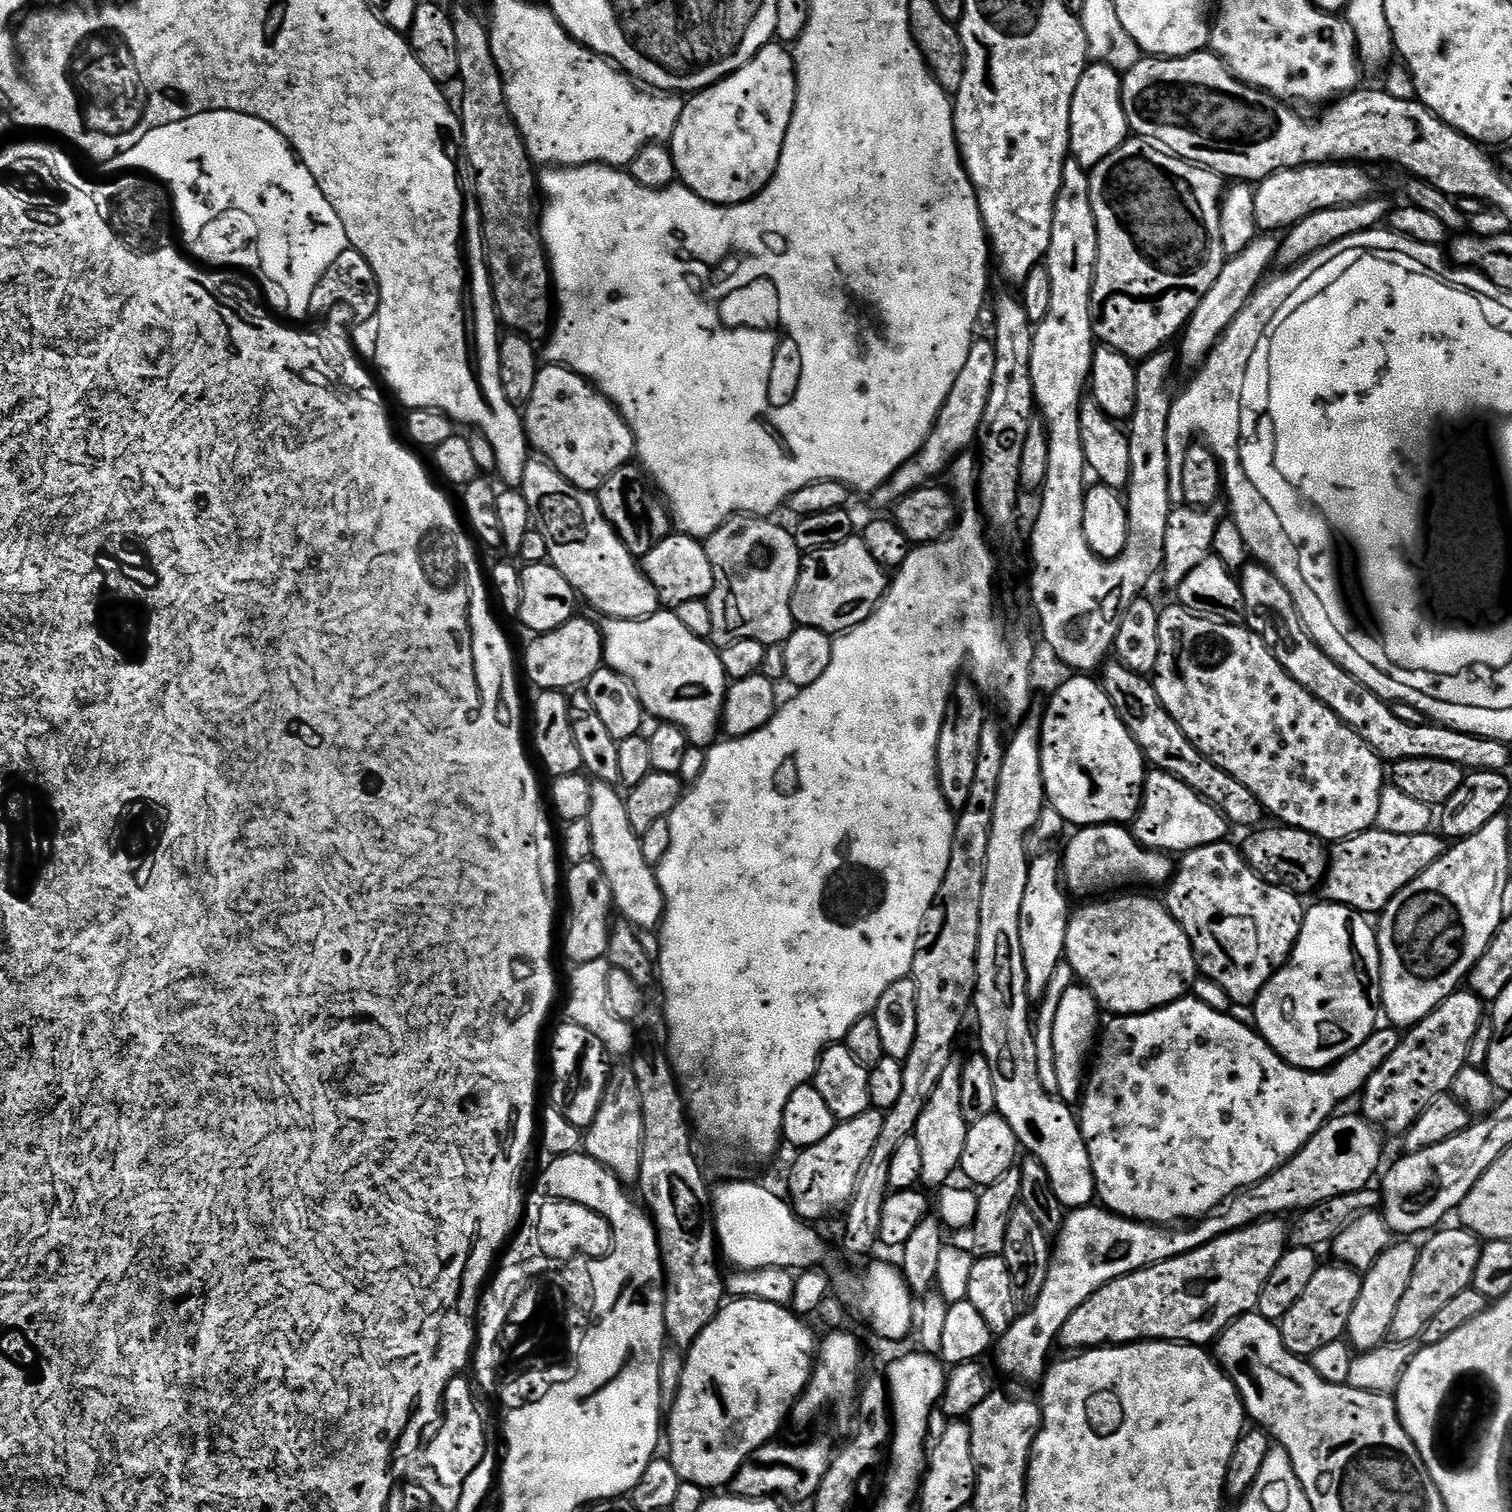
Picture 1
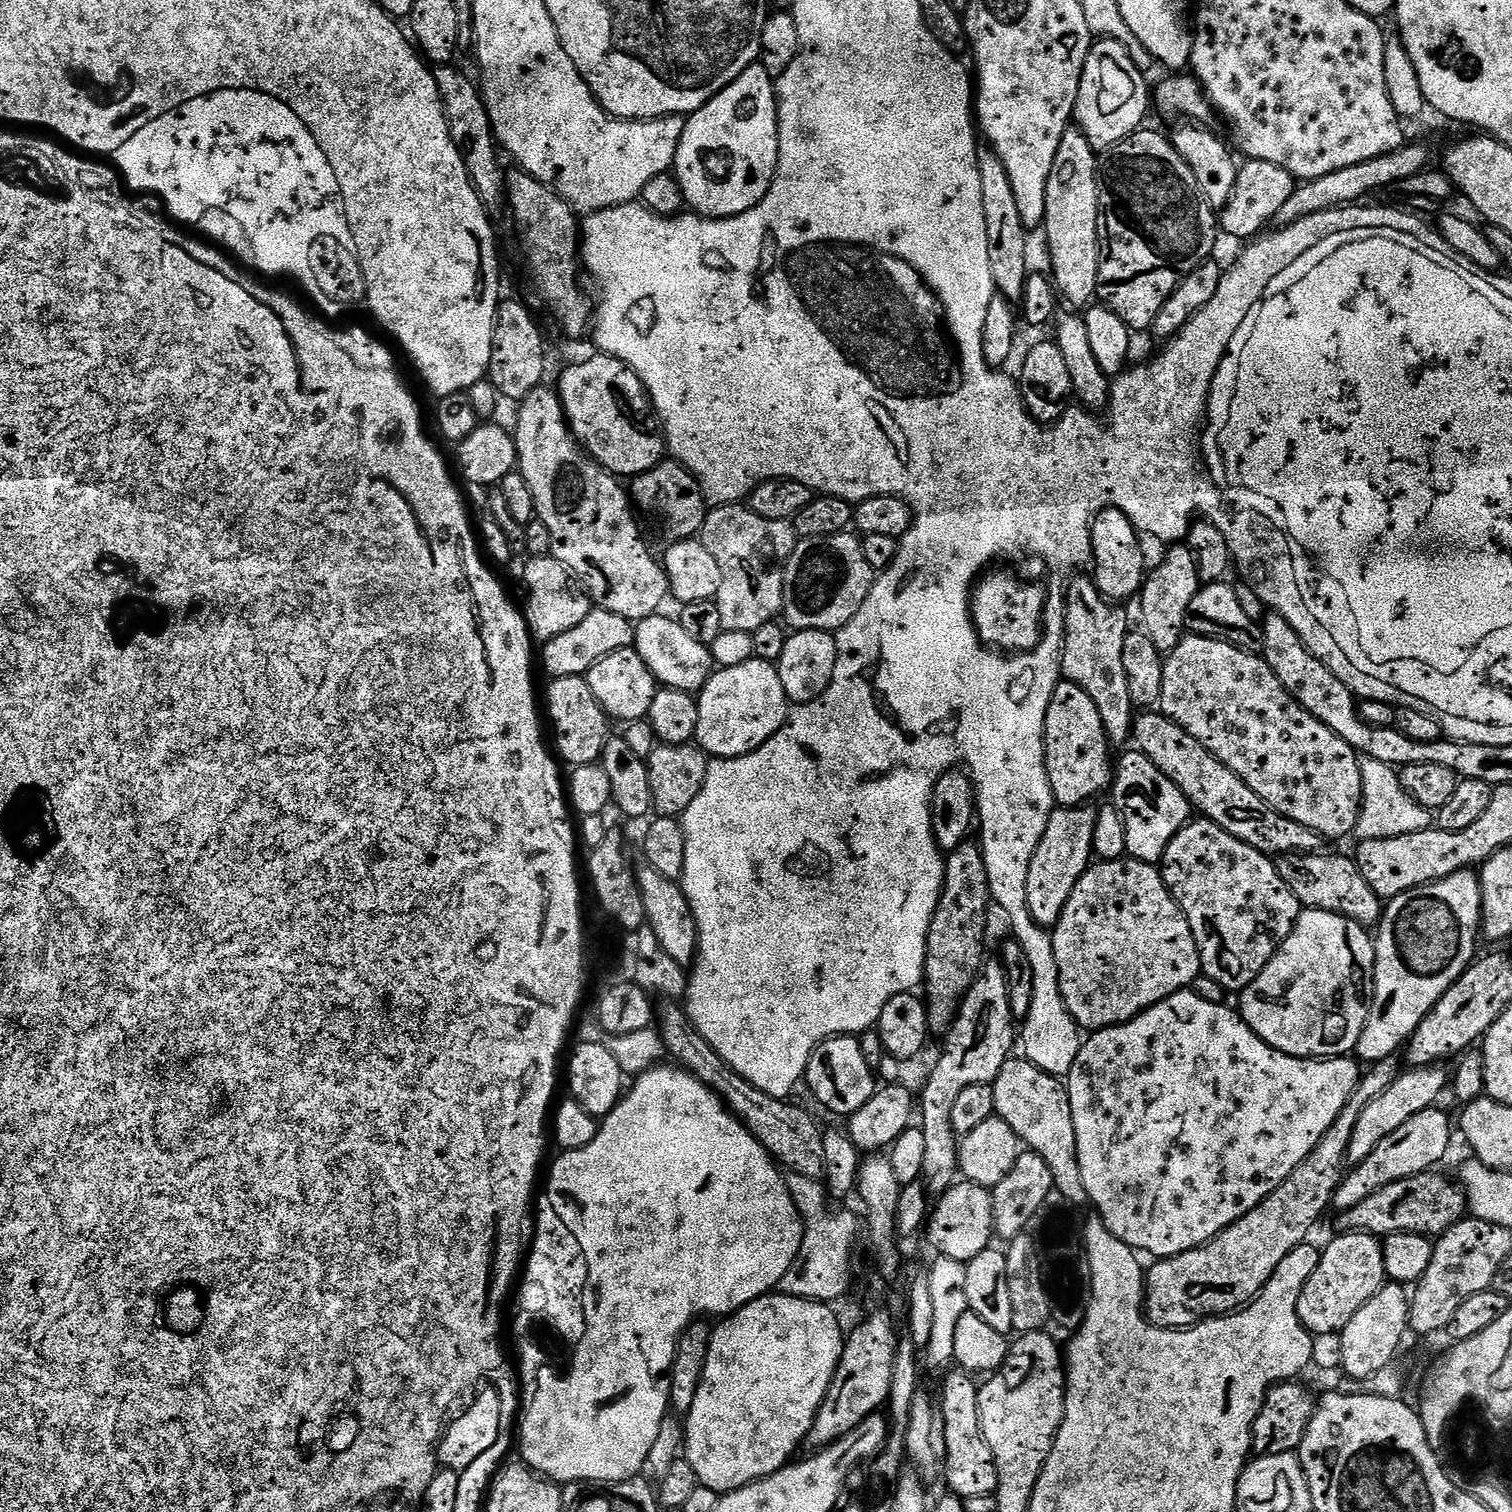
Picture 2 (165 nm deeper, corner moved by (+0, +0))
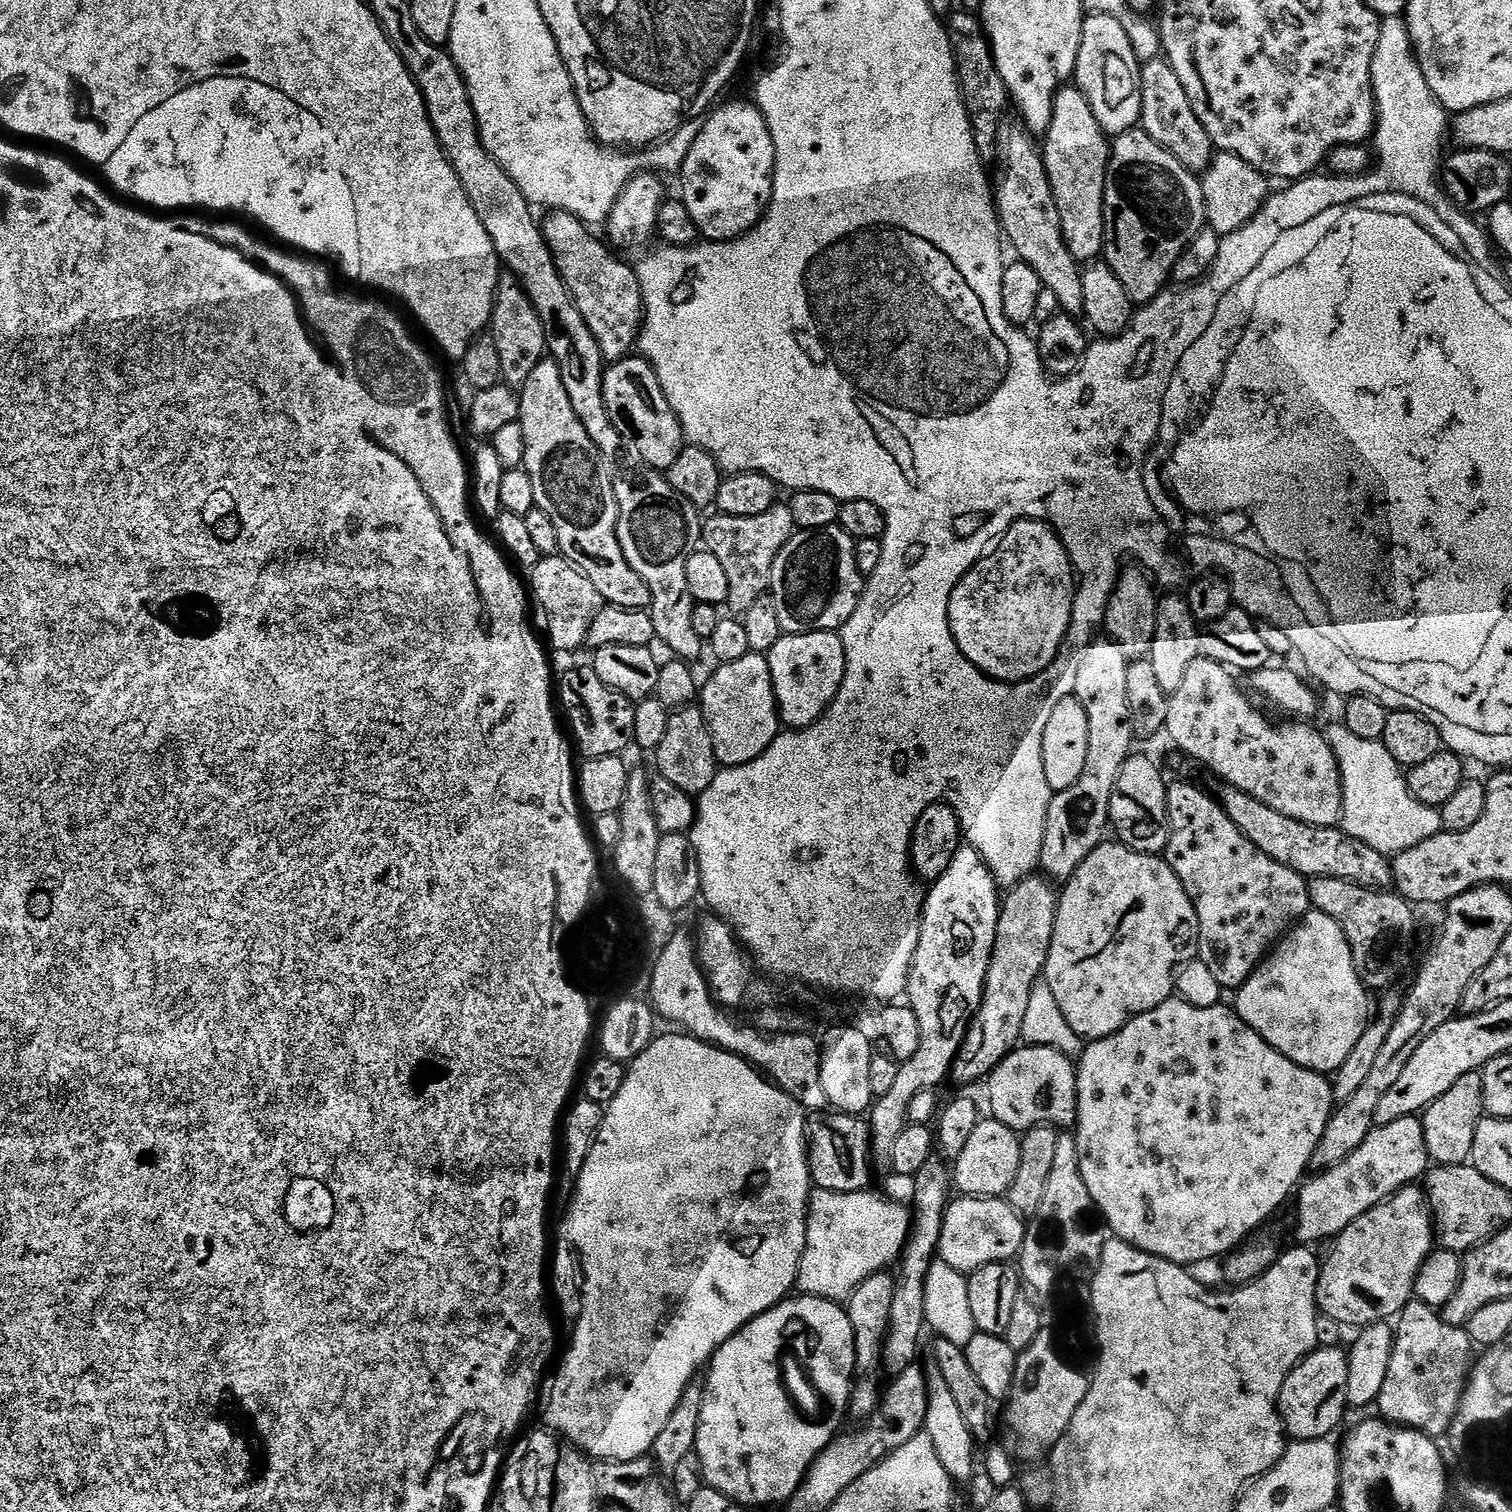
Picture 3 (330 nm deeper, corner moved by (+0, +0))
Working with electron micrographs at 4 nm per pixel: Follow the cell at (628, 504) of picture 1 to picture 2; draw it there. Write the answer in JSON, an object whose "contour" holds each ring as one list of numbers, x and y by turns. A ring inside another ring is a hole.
{"contour":[[665,458,658,466,631,477,630,500,639,511,641,508,646,515,657,516,664,523,665,530,672,535,673,541,695,537,708,513,708,503,700,483,688,469,671,458]]}

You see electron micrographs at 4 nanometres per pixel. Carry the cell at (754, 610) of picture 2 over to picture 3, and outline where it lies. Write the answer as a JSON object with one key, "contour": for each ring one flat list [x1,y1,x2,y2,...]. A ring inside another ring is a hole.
{"contour":[[777,502,766,514,758,514,754,518,738,518,723,514,712,514,702,524,702,540,707,551,722,562,726,569,726,578,730,581,730,594,726,601,736,614,743,614,754,606,754,602,765,599,772,587,772,571,774,562,786,546,793,532,797,531,794,518,790,514,787,503]]}

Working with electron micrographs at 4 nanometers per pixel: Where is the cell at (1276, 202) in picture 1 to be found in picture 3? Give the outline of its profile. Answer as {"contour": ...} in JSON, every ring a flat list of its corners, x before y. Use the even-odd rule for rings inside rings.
{"contour":[[1217,151,1212,157,1212,165,1202,174,1202,183,1207,227,1214,229,1222,238,1234,234,1234,230,1242,230,1244,223,1258,214,1270,195,1269,177,1233,152]]}

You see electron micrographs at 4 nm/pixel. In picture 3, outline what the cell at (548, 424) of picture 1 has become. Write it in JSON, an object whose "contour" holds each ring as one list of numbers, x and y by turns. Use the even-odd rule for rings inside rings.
{"contour":[[629,354,605,367,604,401,614,427,621,434,632,432,636,439,636,452,647,467,667,470,674,465,674,460,686,445,684,428,668,401,655,368,643,355]]}

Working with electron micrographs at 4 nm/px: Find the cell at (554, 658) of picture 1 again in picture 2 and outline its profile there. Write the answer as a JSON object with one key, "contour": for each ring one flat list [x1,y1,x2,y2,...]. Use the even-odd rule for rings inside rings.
{"contour":[[593,607,592,612,586,614,586,618,582,618,582,622,578,622,578,626,574,626,574,630,566,630,566,634,558,634,558,638,543,641,544,672,552,680,570,678,571,676,584,676,602,658,606,658,623,648,633,647,635,643,636,629,633,621,622,618,622,614,610,614,610,610,605,608]]}

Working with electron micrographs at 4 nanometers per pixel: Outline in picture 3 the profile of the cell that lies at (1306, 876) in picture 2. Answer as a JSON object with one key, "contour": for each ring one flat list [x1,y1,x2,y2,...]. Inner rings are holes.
{"contour":[[1342,878,1309,879,1308,893,1315,911,1334,918,1334,922,1342,926,1365,988,1395,989,1392,987,1407,974,1412,964,1412,947,1416,944,1413,905,1395,891,1363,888]]}

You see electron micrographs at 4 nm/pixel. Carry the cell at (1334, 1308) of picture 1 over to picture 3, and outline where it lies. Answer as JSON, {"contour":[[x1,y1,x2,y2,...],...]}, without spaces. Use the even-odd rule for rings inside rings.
{"contour":[[1420,1186,1399,1188,1394,1195,1350,1222,1350,1226,1335,1237,1332,1253,1320,1270,1317,1309,1337,1325,1367,1326,1399,1317,1413,1299,1420,1268,1432,1255,1437,1240,1425,1189]]}

